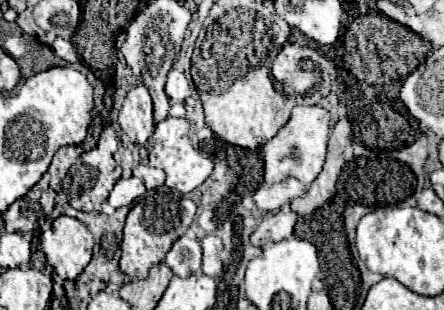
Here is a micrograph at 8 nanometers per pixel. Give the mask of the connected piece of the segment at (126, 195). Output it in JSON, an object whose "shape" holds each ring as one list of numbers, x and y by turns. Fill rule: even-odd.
{"shape":[[129,177,129,179,119,179,113,187,113,191,109,193,109,205,111,207,125,207,125,205,133,205,135,201,139,201,145,193,145,185,141,179,137,177]]}

